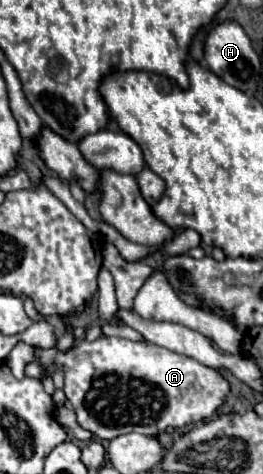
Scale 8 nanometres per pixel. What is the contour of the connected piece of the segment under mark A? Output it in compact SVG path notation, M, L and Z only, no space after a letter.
M99 337L95 341L81 339L69 351L59 351L55 347L51 349L35 347L35 359L25 365L25 375L41 381L45 373L53 375L55 365L59 365L65 373L63 391L77 413L79 427L107 441L123 433L131 433L131 431L143 433L143 435L159 435L167 427L183 429L187 425L193 425L197 421L211 417L217 411L217 407L223 403L225 395L229 393L229 383L219 371L209 369L197 363L195 359L177 355L169 349L157 347L147 341L135 343L135 341L121 339L121 337Z

